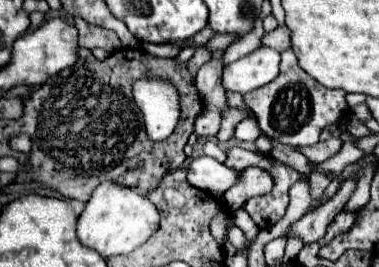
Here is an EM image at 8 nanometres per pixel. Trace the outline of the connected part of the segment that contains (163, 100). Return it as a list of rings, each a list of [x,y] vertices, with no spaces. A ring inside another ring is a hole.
[[[160,77],[137,80],[133,99],[145,119],[147,135],[153,141],[169,137],[179,119],[179,97],[175,87]]]

